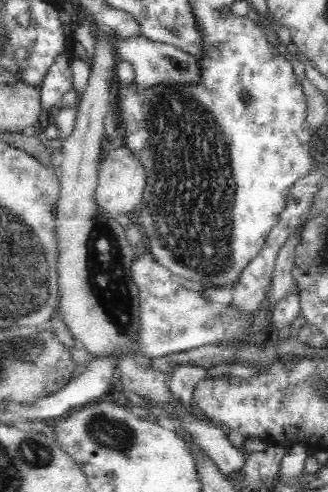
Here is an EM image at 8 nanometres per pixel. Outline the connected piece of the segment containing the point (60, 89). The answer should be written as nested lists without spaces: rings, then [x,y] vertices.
[[[61,55],[48,69],[48,73],[39,87],[41,90],[41,111],[51,109],[72,88],[74,77],[71,63],[71,60],[66,59],[66,55]]]

